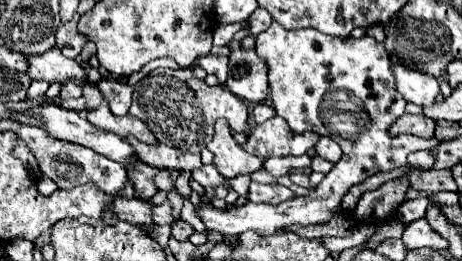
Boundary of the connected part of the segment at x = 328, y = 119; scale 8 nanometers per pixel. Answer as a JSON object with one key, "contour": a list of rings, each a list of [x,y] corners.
{"contour":[[[272,22],[268,30],[256,36],[256,54],[268,64],[270,98],[272,98],[272,106],[276,114],[282,116],[288,122],[290,130],[296,134],[302,134],[304,130],[312,130],[316,134],[330,136],[342,148],[342,158],[338,164],[334,164],[334,168],[324,176],[324,180],[316,186],[316,190],[310,196],[296,196],[278,206],[246,202],[238,208],[224,208],[224,210],[216,210],[208,202],[202,204],[202,208],[196,210],[196,214],[206,224],[206,230],[216,230],[224,236],[242,234],[248,230],[254,230],[260,236],[272,236],[280,230],[288,230],[290,226],[326,224],[340,210],[342,198],[348,194],[348,190],[354,184],[364,182],[372,174],[402,168],[406,164],[408,154],[426,150],[438,144],[436,140],[422,140],[422,138],[414,138],[412,134],[398,134],[398,136],[390,134],[390,126],[404,114],[406,102],[394,88],[394,74],[390,70],[390,58],[384,46],[370,36],[362,36],[358,40],[336,38],[336,36],[328,36],[312,28],[290,32],[290,30],[284,30],[278,22]]]}

